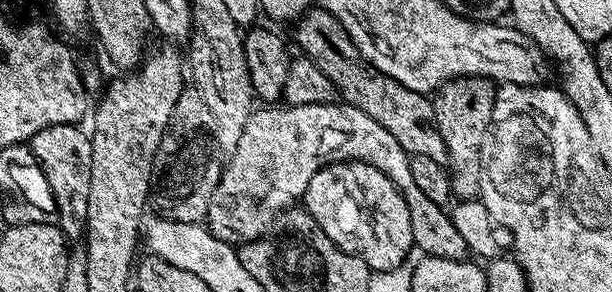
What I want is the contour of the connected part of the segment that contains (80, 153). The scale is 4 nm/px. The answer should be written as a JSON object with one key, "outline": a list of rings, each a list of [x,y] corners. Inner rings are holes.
{"outline":[[[57,124],[49,128],[41,128],[30,140],[33,156],[41,164],[45,172],[45,180],[49,180],[49,188],[53,188],[57,225],[68,240],[82,239],[87,232],[87,213],[89,212],[89,180],[91,179],[91,138],[78,125],[66,126]]]}

